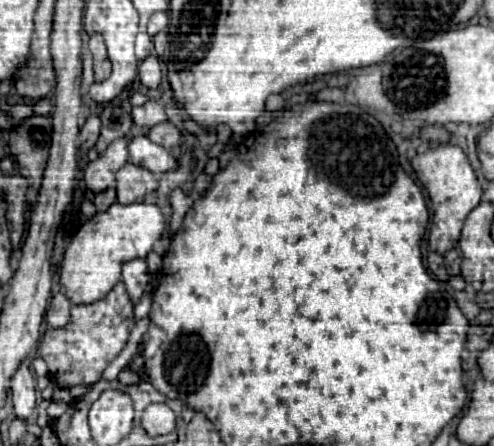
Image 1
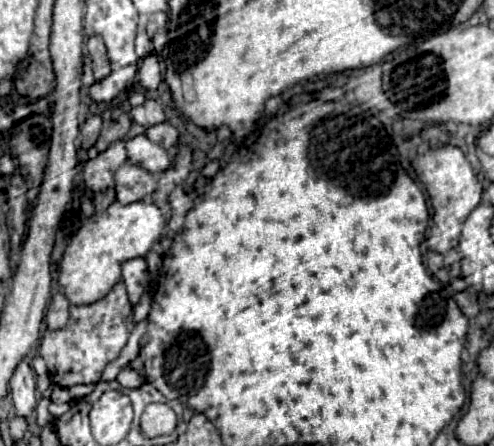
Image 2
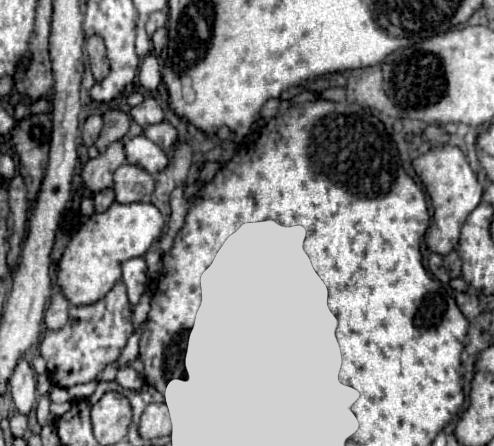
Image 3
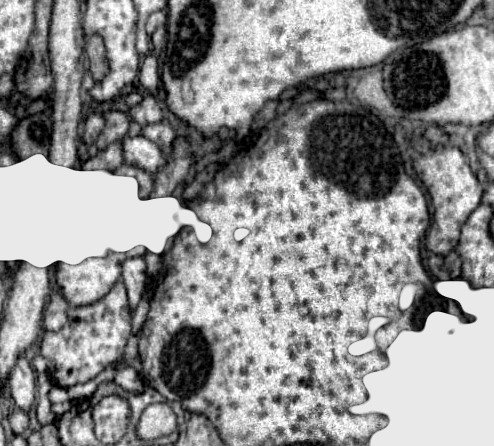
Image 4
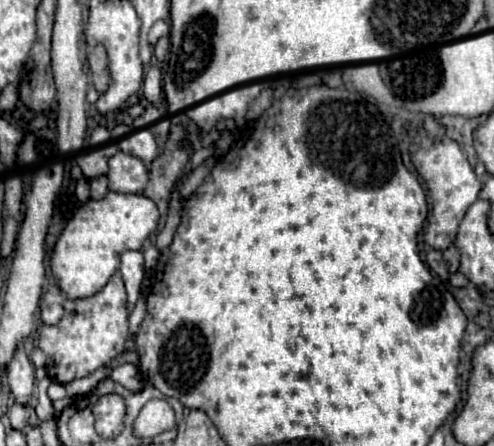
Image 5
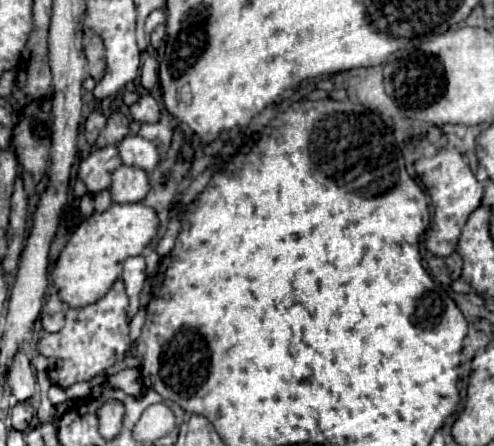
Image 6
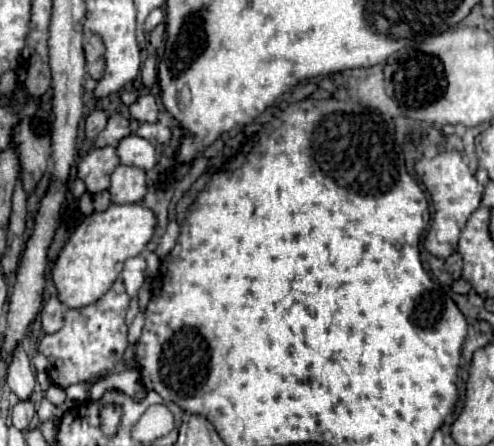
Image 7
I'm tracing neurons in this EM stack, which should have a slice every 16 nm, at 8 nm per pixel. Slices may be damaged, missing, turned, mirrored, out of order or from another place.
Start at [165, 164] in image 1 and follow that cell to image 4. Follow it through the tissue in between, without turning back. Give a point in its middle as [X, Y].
[139, 151]

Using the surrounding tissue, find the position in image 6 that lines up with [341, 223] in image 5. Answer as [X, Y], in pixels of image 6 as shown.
[344, 232]

